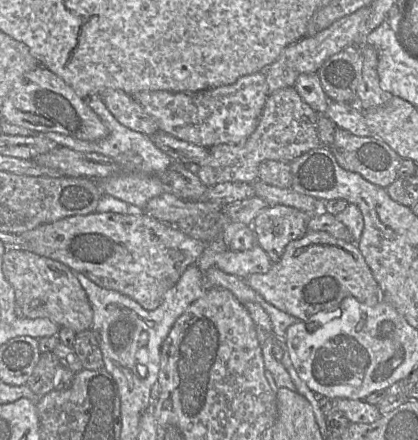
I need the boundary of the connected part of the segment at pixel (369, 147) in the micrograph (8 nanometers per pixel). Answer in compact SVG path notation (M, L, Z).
M336 127L334 139L328 147L337 163L344 169L359 173L367 181L386 188L395 181L402 158L383 140L375 136L356 136L351 132Z

